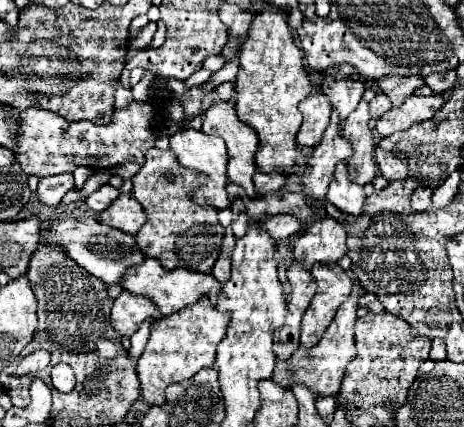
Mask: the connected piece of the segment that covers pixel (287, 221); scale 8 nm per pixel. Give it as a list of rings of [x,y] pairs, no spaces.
[[[276,215],[276,217],[268,217],[264,221],[264,229],[272,235],[274,241],[282,241],[290,235],[296,235],[302,231],[302,227],[304,227],[304,223],[292,215]]]

